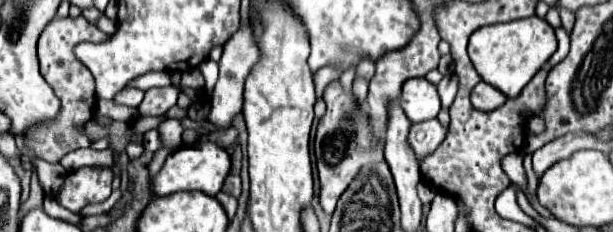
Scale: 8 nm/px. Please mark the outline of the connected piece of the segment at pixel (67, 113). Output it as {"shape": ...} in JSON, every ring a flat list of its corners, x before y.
{"shape":[[84,16,72,18,52,18,48,26,44,28,40,40,38,40,38,60,40,60,40,74,44,80,52,86,56,96,60,98,62,106,56,116,56,120,40,122,38,126,30,126,30,130,24,134,24,146,30,148,38,158,46,162,60,162,62,156,66,156,70,150,88,148,92,142,84,132,84,124,92,120,94,106,96,106,96,82,90,70,74,58,72,48,80,42,102,42,108,34,100,32,94,24,90,24]]}

